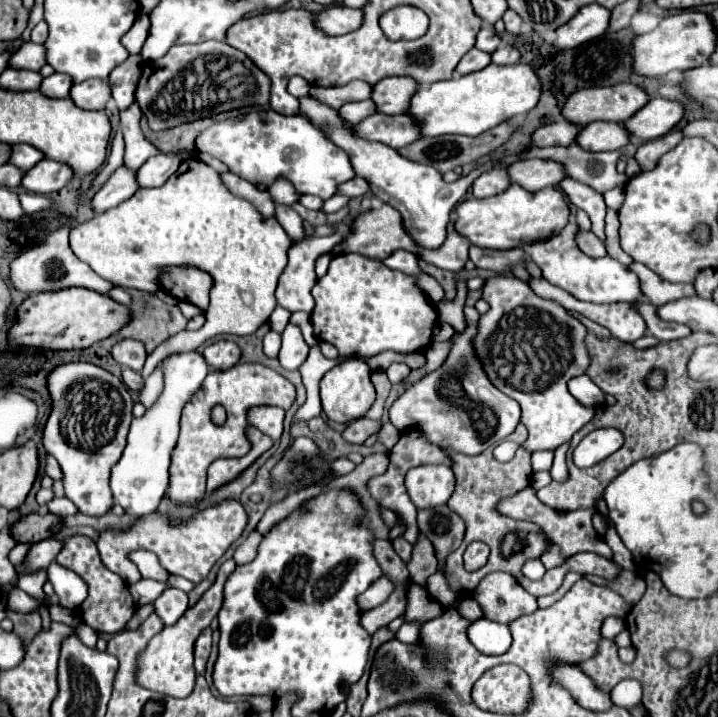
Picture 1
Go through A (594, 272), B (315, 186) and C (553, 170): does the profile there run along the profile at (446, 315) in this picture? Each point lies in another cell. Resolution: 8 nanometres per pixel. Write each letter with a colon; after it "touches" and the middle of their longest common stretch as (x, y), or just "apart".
A: apart
B: apart
C: apart

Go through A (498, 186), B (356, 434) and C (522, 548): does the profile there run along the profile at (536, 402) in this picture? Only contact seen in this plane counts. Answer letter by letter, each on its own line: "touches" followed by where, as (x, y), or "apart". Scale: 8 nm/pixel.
A: apart
B: apart
C: touches (526, 438)

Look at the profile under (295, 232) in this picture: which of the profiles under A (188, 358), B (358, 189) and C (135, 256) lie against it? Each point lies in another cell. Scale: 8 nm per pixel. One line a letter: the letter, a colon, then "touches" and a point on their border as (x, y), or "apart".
A: apart
B: apart
C: touches (284, 229)

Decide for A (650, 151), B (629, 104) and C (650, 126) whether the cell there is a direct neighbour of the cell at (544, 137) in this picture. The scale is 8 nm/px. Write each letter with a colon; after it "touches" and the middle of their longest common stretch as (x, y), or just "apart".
A: apart
B: touches (572, 122)
C: apart

